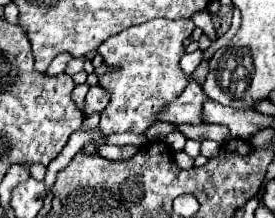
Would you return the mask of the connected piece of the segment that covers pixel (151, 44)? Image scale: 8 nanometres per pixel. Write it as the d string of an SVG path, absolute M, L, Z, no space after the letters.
M152 19L152 21L146 21L138 27L120 31L118 35L108 37L108 41L104 41L100 45L98 53L104 57L104 63L110 67L110 71L106 71L104 75L98 77L98 85L110 95L108 107L100 115L100 131L104 135L124 133L124 131L146 133L158 121L158 115L162 113L162 109L168 103L172 103L190 81L198 81L200 85L204 83L204 75L208 75L208 59L204 59L192 75L186 75L180 69L180 57L184 55L184 37L188 37L190 33L192 33L192 21L190 19L178 19L178 21Z

